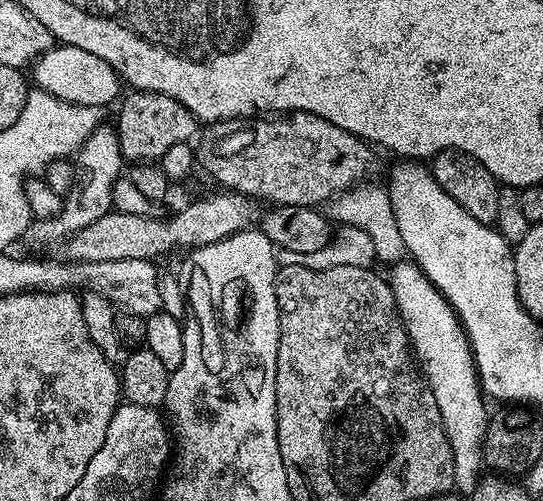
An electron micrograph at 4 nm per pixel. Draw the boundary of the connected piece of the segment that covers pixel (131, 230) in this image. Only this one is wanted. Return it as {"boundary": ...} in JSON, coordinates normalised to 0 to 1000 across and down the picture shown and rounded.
{"boundary":[[[405,379],[383,399],[361,399],[308,443],[293,433],[254,433],[212,419],[127,473],[120,511],[131,525],[228,521],[241,515],[284,519],[328,495],[355,499],[418,479],[436,463],[466,457],[481,441],[486,415],[477,401],[438,383]]]}

